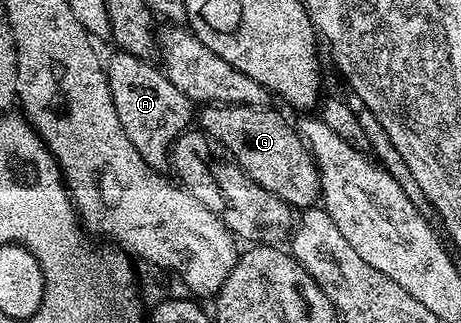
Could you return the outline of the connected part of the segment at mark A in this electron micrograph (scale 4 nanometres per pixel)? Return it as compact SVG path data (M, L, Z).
M116 51L114 55L115 57L111 61L109 59L106 61L105 71L109 90L113 94L113 106L117 106L117 118L121 118L121 127L125 129L129 142L133 142L133 146L137 146L137 154L141 154L141 158L145 158L145 162L150 168L166 169L172 144L182 132L188 131L192 127L193 101L185 94L181 94L181 90L177 90L177 86L173 86L173 82L167 77L167 73L163 71L162 67L156 66L152 61L137 58L131 52Z

